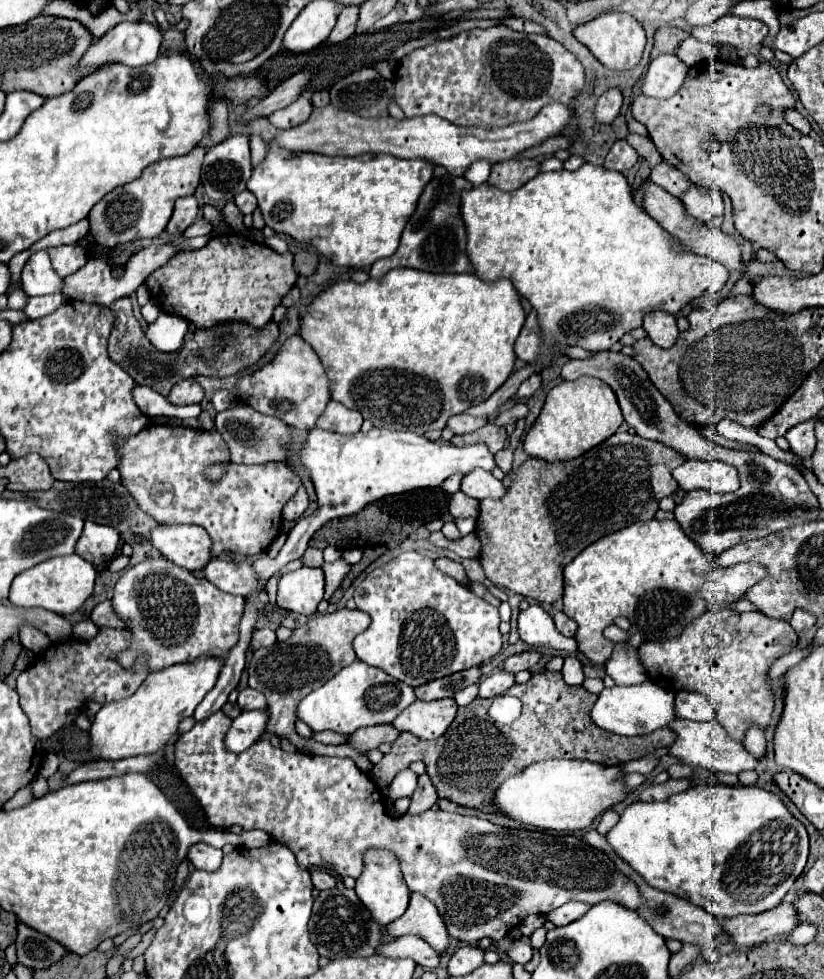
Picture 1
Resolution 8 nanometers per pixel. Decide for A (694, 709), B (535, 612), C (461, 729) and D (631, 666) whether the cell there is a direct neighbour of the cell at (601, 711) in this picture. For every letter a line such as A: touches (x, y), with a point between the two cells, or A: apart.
A: touches (674, 705)
B: apart
C: touches (612, 731)
D: touches (630, 685)

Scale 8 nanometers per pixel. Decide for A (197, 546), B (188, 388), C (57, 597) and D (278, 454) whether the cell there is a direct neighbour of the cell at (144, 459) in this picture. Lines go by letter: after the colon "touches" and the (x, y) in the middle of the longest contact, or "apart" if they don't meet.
A: touches (194, 524)
B: apart
C: apart
D: touches (242, 463)

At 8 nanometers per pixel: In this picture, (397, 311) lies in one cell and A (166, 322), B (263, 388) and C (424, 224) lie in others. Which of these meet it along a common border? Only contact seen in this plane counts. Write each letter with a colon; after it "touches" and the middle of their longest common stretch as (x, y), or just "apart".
A: apart
B: touches (320, 362)
C: touches (421, 270)

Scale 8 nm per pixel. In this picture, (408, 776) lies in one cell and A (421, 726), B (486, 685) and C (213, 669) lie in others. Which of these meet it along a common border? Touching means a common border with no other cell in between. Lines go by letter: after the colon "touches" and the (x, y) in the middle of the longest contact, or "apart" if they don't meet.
A: apart
B: apart
C: apart

